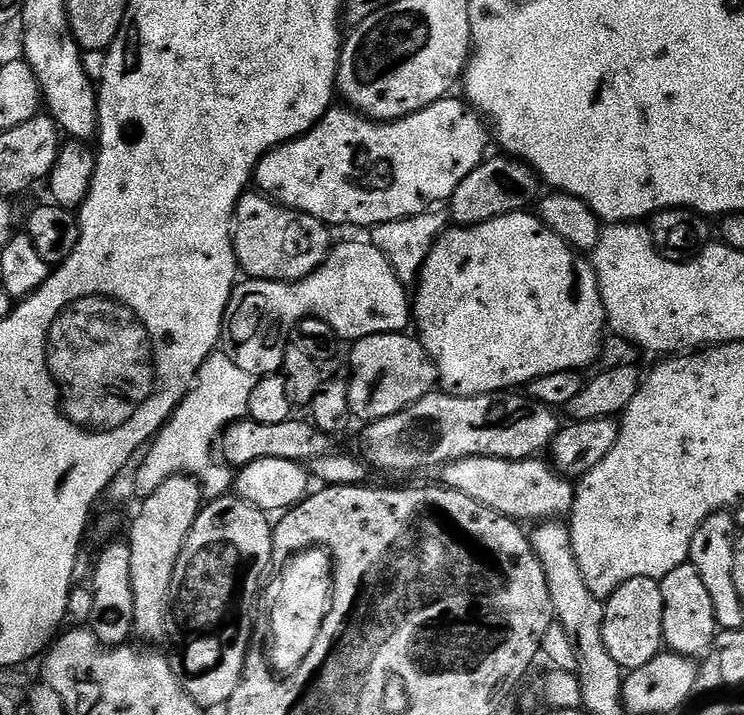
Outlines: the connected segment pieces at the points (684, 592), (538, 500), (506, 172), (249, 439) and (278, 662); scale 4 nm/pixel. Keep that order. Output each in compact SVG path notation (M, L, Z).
M692 563L678 566L678 570L670 570L660 582L662 590L662 634L667 651L678 656L686 656L697 662L703 656L711 657L718 635L718 625L714 618L714 602L710 599L710 590L702 582L702 574Z
M471 456L451 460L439 469L438 475L443 487L467 494L469 498L474 498L474 502L482 502L482 506L517 522L552 522L557 518L567 517L576 497L573 481L560 475L544 458L503 460L489 456Z
M499 155L485 159L484 163L466 174L458 190L454 190L450 201L450 220L453 225L471 226L490 222L499 216L521 211L532 199L533 203L541 195L541 181L529 165L507 155Z
M251 418L239 420L237 424L230 424L225 428L224 435L218 441L219 455L223 463L236 470L244 468L250 462L258 462L258 458L286 458L311 462L320 456L329 455L329 436L324 432L319 432L315 424L307 419L304 420L293 418L273 424L263 424Z
M317 546L297 552L281 568L284 569L280 577L272 584L266 655L277 673L287 674L302 666L306 654L314 647L314 638L318 638L322 630L322 622L332 604L334 561L325 549Z

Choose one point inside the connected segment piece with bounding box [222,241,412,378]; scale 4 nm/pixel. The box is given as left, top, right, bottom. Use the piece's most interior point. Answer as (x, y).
(355, 291)

